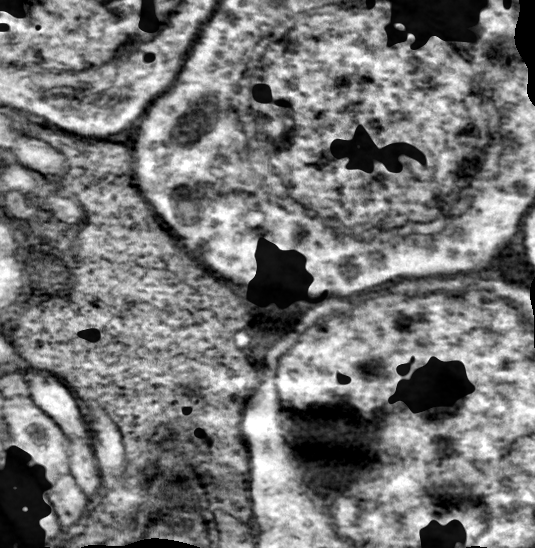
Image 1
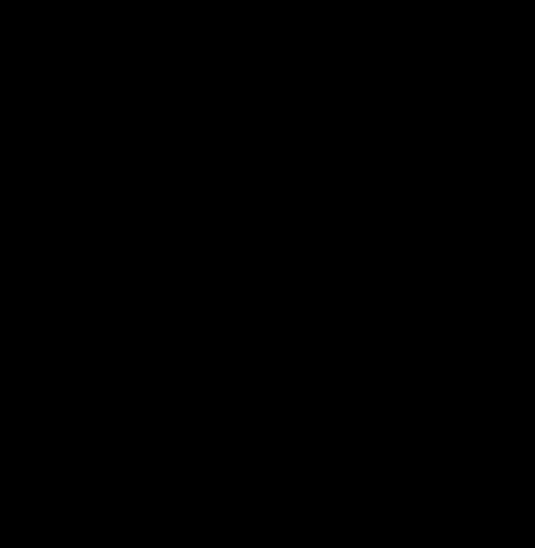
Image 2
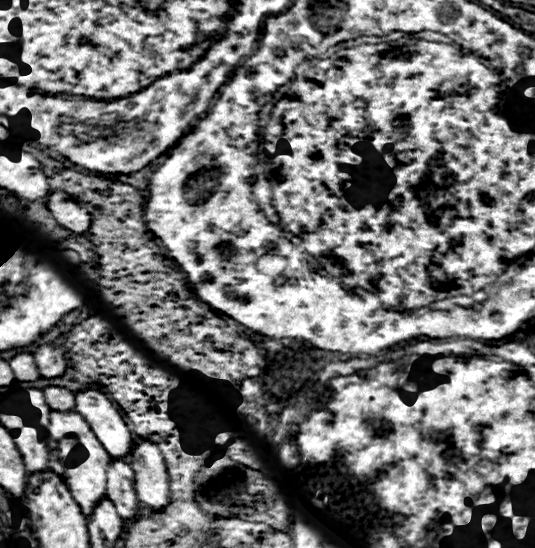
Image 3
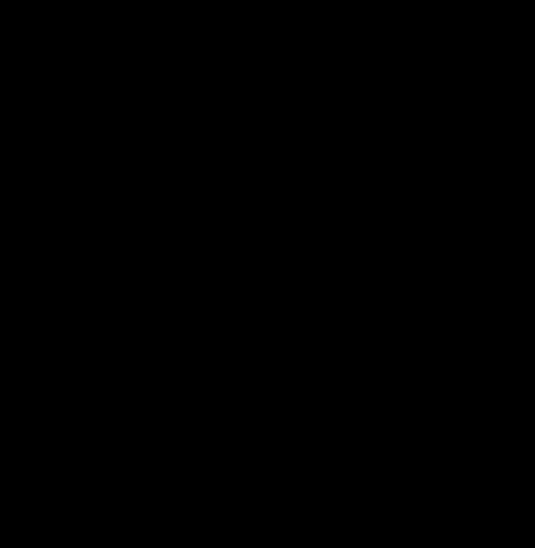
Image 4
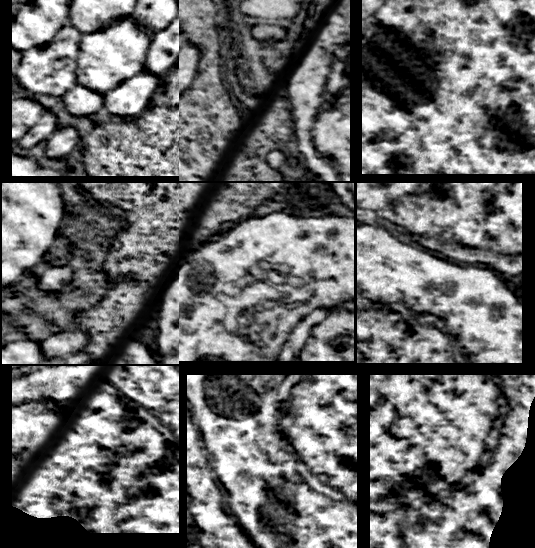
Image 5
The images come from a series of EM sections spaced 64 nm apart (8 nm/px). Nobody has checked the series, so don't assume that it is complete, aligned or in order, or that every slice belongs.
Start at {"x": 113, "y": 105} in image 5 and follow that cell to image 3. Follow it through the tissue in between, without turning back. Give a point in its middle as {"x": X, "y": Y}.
{"x": 107, "y": 422}

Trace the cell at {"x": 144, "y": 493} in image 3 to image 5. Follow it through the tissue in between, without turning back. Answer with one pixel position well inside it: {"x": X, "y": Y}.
{"x": 180, "y": 68}

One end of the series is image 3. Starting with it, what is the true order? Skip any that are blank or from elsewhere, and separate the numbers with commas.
3, 1, 5

